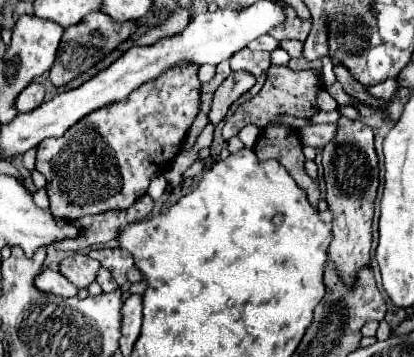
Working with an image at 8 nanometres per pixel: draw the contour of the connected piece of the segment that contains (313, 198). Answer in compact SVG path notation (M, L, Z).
M269 125L263 129L261 137L257 139L257 145L253 147L257 159L277 159L295 179L295 183L307 193L307 199L313 207L317 207L319 201L319 183L315 183L305 173L305 155L303 155L303 143L299 141L297 129L289 125Z

